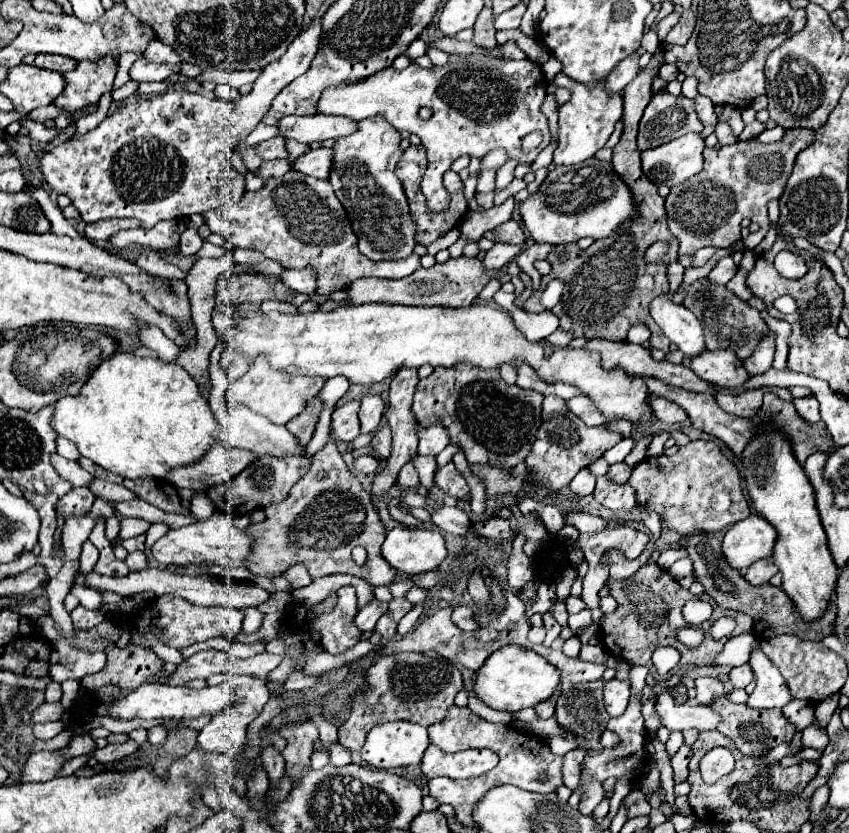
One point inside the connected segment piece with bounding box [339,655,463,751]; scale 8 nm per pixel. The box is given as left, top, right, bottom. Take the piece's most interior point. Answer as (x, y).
(421, 691)

